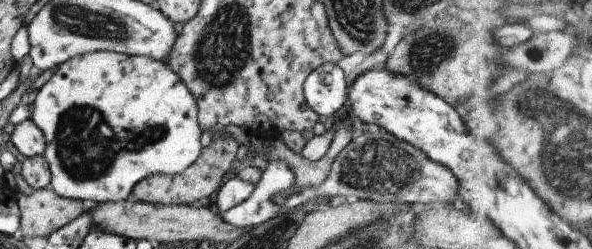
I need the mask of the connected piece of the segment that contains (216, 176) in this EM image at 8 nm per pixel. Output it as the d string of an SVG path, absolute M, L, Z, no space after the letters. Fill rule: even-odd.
M221 135L216 141L202 148L200 157L189 165L183 172L174 175L154 174L141 179L132 191L140 202L150 202L151 204L164 204L167 206L192 203L196 199L203 203L210 203L216 191L222 185L221 181L232 161L236 159L239 143L235 138L228 135Z

